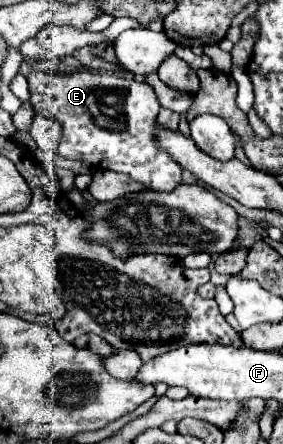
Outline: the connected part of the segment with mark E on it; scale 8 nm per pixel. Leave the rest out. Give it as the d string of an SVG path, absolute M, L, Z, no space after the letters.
M74 71L74 73L30 73L30 105L36 115L44 115L54 119L60 129L60 155L66 159L78 159L90 163L94 169L110 169L118 173L130 175L134 181L144 183L152 191L170 193L182 183L182 167L162 151L154 141L156 115L160 105L156 101L156 93L148 83L138 83L134 79L122 79L118 75L108 73L90 73L90 71Z

